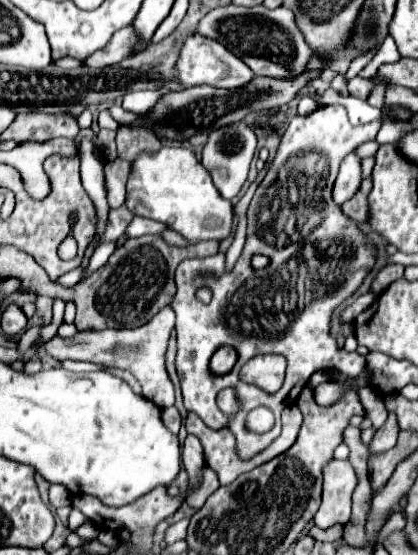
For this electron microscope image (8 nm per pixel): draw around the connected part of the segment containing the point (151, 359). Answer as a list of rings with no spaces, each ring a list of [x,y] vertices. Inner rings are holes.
[[[170,306],[162,308],[148,324],[134,328],[134,330],[102,330],[102,332],[80,332],[72,338],[60,338],[54,336],[48,344],[30,348],[24,354],[24,360],[30,360],[34,354],[38,354],[40,348],[46,348],[48,354],[62,360],[88,360],[88,362],[100,362],[112,368],[128,370],[134,374],[134,378],[140,382],[144,390],[144,398],[154,402],[158,408],[174,406],[174,384],[168,378],[166,372],[166,350],[168,350],[168,338],[174,328],[174,310]]]

